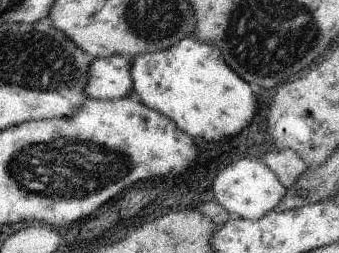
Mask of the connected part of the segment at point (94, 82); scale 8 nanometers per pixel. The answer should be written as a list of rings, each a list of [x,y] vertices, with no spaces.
[[[125,55],[95,59],[90,64],[86,92],[89,98],[116,101],[133,91],[133,62]]]

